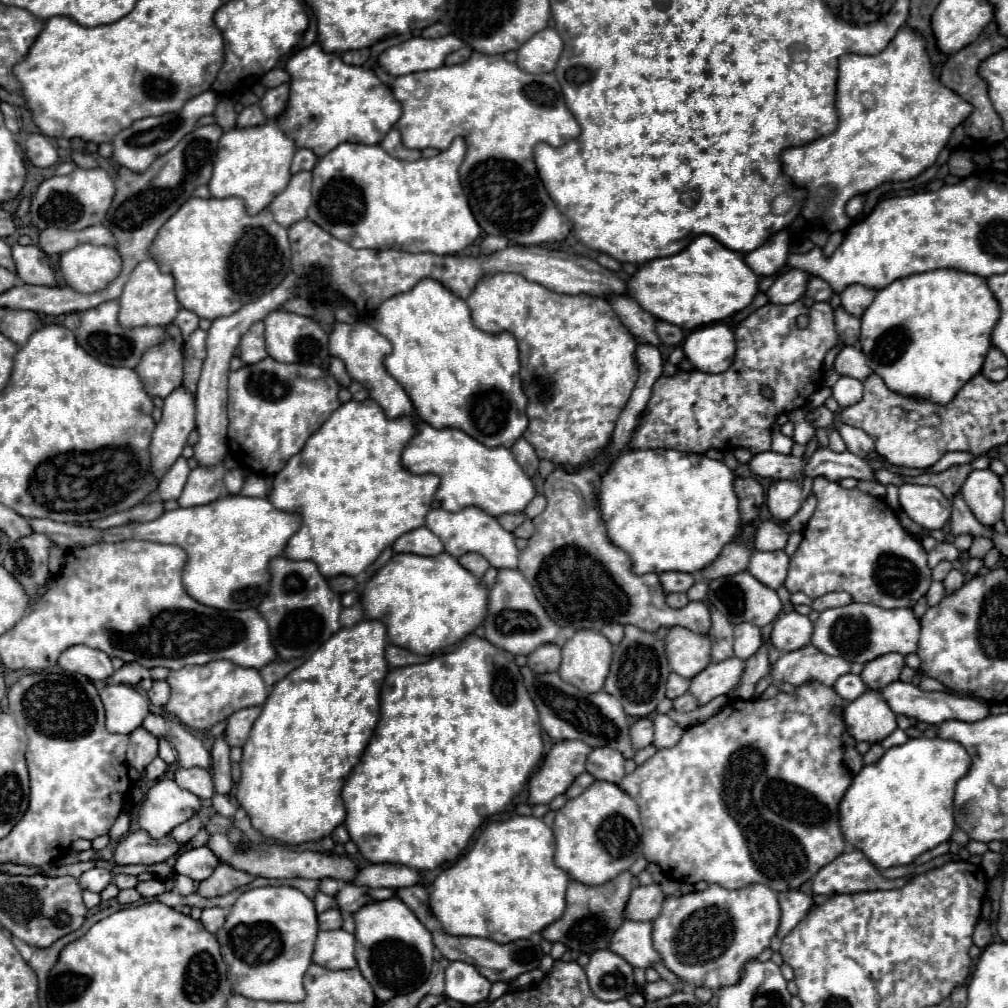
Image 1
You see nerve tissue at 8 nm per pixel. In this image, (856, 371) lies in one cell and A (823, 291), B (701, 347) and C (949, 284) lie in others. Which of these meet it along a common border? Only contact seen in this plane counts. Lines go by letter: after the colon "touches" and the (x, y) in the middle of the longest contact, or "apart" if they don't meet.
A: apart
B: apart
C: touches (865, 358)

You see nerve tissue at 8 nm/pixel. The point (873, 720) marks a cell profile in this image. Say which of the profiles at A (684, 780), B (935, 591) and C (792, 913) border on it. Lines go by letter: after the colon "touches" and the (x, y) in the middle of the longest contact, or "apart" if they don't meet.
A: touches (843, 721)
B: apart
C: apart

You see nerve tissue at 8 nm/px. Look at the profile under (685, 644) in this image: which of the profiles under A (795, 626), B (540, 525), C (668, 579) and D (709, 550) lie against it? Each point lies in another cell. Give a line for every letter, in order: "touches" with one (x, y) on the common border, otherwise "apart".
A: apart
B: touches (689, 629)
C: apart
D: apart

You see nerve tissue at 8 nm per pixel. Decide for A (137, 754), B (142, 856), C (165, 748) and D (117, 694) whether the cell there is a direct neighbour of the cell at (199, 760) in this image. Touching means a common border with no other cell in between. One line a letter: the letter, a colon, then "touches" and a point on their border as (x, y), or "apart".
A: touches (148, 731)
B: apart
C: touches (172, 745)
D: touches (145, 717)

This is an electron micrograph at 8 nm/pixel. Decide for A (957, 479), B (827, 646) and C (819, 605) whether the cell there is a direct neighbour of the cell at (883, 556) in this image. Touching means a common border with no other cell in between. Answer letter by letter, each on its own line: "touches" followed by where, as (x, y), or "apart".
A: apart
B: touches (881, 606)
C: touches (835, 591)

